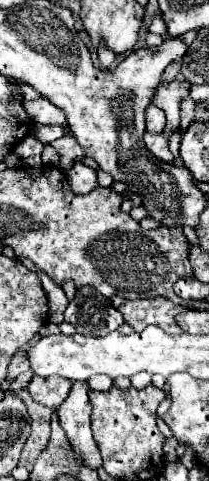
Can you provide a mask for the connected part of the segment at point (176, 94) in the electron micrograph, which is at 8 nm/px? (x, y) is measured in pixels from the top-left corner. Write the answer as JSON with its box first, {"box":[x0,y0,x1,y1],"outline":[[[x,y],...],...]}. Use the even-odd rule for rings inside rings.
{"box":[153,80,191,138],"outline":[[[173,80],[169,84],[159,84],[157,90],[155,90],[153,104],[159,106],[167,116],[167,126],[163,130],[165,138],[175,134],[177,128],[179,128],[179,102],[181,102],[183,96],[189,94],[189,86],[191,86],[189,82]]]}

